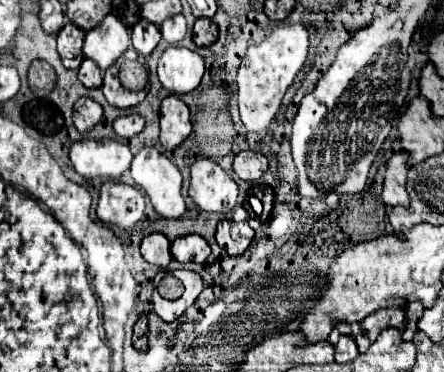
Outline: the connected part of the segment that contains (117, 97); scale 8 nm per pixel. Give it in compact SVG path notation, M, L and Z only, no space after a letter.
M114 64L112 68L108 68L108 70L104 72L102 92L104 92L106 100L108 100L112 106L116 106L116 108L120 108L120 110L128 110L128 108L132 108L132 106L136 106L136 104L140 104L140 102L144 100L146 90L140 90L140 92L126 90L126 88L120 84L120 80L118 80L118 68L120 68L120 66Z

